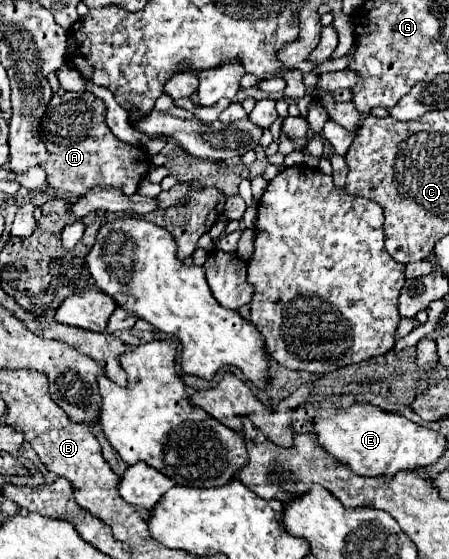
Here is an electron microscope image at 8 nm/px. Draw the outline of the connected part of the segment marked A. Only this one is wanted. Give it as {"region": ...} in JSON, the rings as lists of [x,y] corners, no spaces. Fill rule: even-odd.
{"region":[[[66,91],[64,95],[54,95],[42,117],[40,135],[50,153],[48,161],[42,165],[48,175],[46,183],[74,197],[84,197],[96,185],[114,187],[132,195],[138,191],[138,185],[152,165],[144,147],[128,145],[110,131],[106,125],[104,101],[86,91]]]}

